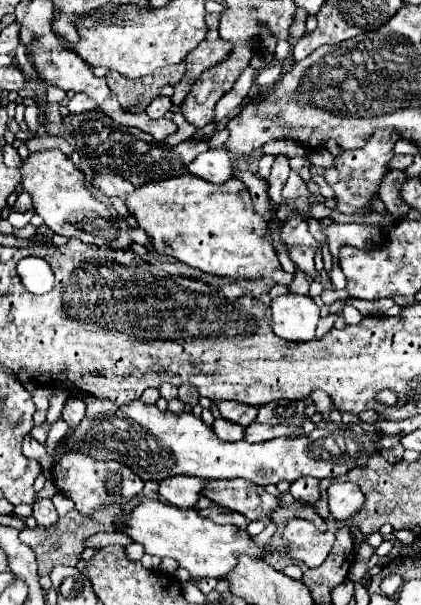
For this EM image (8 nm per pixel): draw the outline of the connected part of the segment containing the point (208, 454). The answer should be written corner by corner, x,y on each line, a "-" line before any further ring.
88,395
88,417
82,419
82,423
66,433
66,443
74,445
72,451
82,451
84,455
90,455
92,459
106,459
106,461
118,461
126,463
140,479
144,481
162,481
166,477
174,475
192,475
200,479
248,479
256,485
276,485
278,481
286,479
294,483
300,477
316,477
316,479
330,479
340,477
346,471
366,465
370,459
370,453
390,449
400,443
400,435
384,435
378,443
370,441
362,427
358,423
344,425
344,423
326,423
324,427
316,427
310,435
296,435
296,437
282,437
282,439
270,439
262,443
248,443
248,441
222,441
214,435
214,429
204,425
202,419
194,417
192,413
172,413
172,411
160,411
156,405
148,405
140,399
116,407
108,399
96,399
94,395

